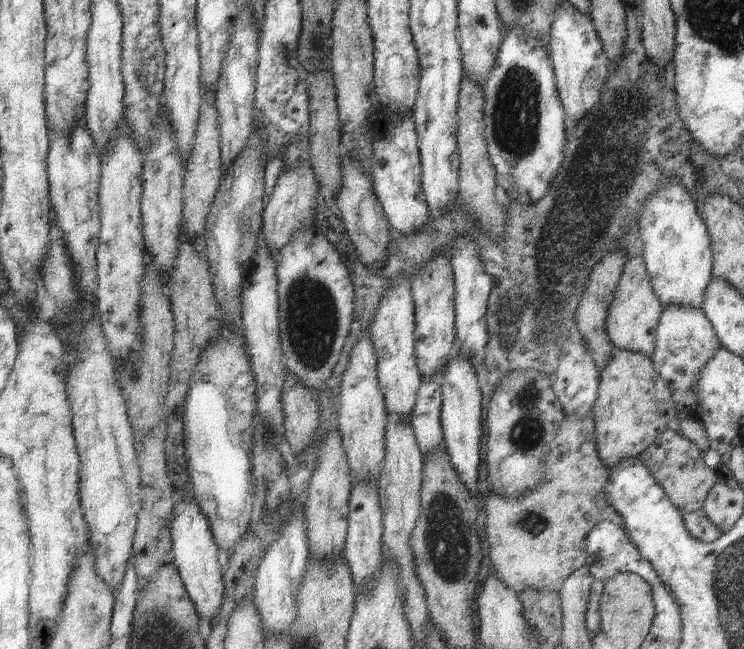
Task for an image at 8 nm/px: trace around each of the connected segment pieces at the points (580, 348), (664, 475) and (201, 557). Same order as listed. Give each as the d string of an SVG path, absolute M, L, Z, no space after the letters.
M575 333L564 344L564 354L552 381L566 415L583 417L590 412L597 398L598 379L597 369L588 355L587 349L582 344L582 340Z
M667 427L635 458L648 468L649 474L664 490L671 504L682 513L690 513L701 509L709 489L719 478L716 472L701 463L700 457L698 448L690 440L685 439L676 429Z
M176 496L176 498L176 515L172 524L175 566L183 577L198 613L212 627L214 620L221 614L225 602L224 558L216 543L208 518L200 509L199 504L191 496L183 496L183 498Z

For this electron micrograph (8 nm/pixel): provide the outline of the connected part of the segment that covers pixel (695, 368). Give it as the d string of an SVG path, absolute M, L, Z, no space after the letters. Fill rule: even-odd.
M663 305L650 357L653 370L665 381L675 406L690 411L696 408L696 378L702 366L718 351L720 342L701 309L684 305Z

